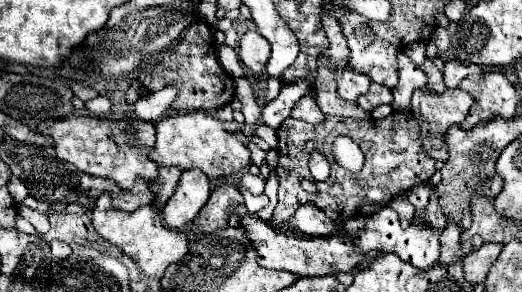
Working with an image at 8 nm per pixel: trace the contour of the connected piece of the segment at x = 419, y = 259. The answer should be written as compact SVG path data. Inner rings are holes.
M374 213L368 217L366 231L356 239L356 247L360 251L366 251L366 239L370 249L380 251L392 251L400 255L406 263L412 263L420 271L428 271L438 263L440 255L440 243L434 229L428 229L424 225L410 225L410 229L404 229L398 235L380 235L380 215Z

